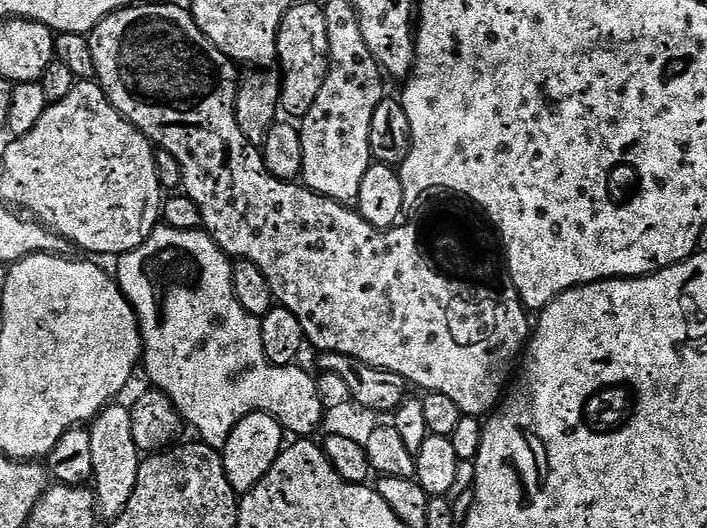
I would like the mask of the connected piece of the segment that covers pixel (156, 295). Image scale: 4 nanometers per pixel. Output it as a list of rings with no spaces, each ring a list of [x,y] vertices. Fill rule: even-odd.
[[[157,226],[132,252],[115,261],[114,279],[132,304],[140,321],[145,353],[143,367],[148,367],[152,384],[173,402],[183,423],[197,432],[199,439],[210,447],[223,449],[231,432],[251,412],[272,415],[285,433],[296,438],[308,438],[326,416],[326,409],[318,398],[316,380],[300,366],[280,368],[266,358],[262,346],[260,320],[242,310],[242,302],[234,294],[233,261],[224,255],[219,244],[204,230],[187,232],[181,228]]]

